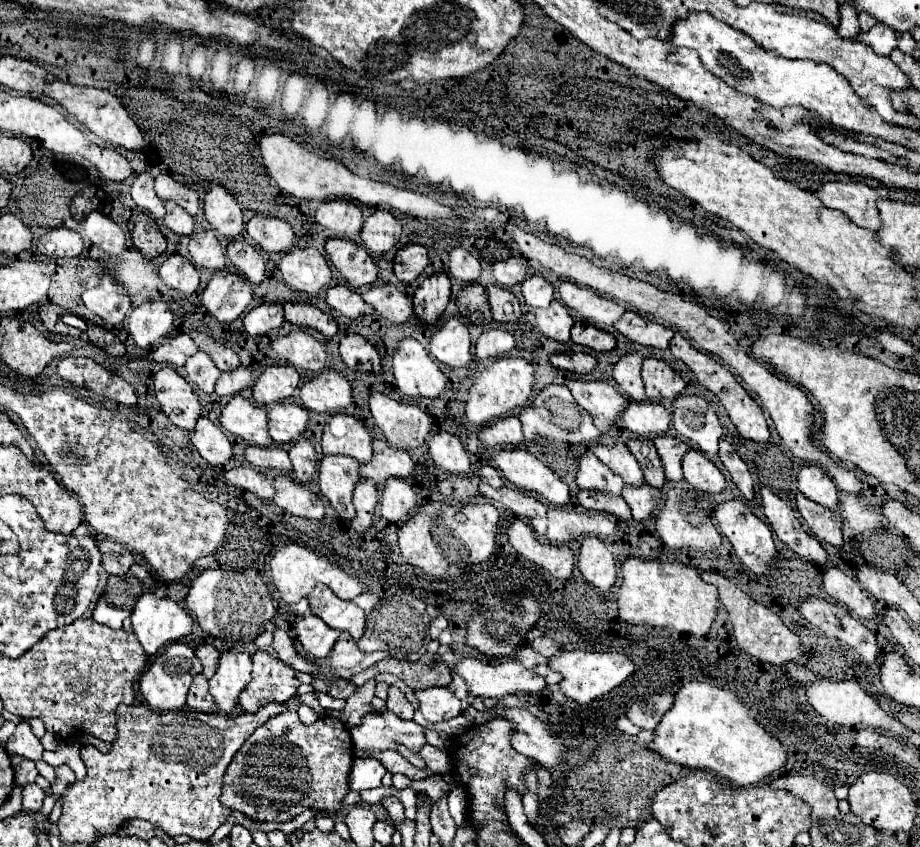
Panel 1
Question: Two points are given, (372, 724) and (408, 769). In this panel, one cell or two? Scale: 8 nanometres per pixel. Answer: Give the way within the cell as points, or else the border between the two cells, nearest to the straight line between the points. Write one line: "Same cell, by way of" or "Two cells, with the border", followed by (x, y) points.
Two cells, with the border (354, 751), (365, 752), (365, 754), (370, 755), (375, 754), (376, 752), (397, 751)

